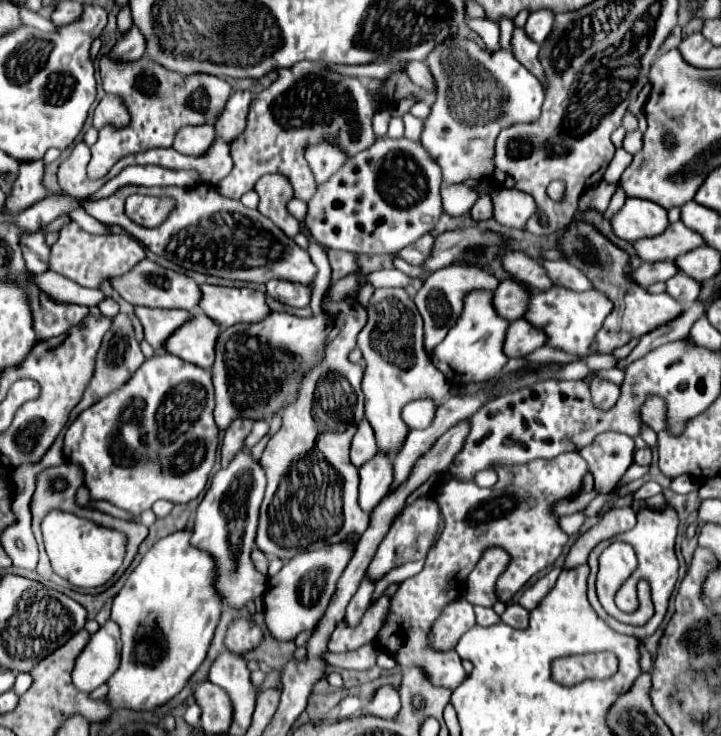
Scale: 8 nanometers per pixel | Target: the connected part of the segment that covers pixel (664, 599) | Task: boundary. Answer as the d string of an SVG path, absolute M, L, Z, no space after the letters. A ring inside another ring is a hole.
M667 506L667 508L663 508L663 510L651 510L651 508L647 508L647 510L643 510L641 514L637 514L637 524L635 524L635 528L631 528L631 530L627 530L627 532L621 532L621 534L615 534L615 536L611 536L609 540L599 542L599 544L589 552L589 560L587 560L587 564L589 564L589 568L591 568L591 574L589 574L589 580L587 580L589 602L591 602L593 610L599 614L599 618L603 618L613 630L617 630L617 632L621 632L621 634L635 636L635 638L647 638L647 636L651 636L651 634L657 630L657 626L661 624L661 620L663 620L663 616L665 616L665 612L667 612L667 602L669 602L669 596L671 596L671 592L673 592L673 588L675 588L673 584L677 582L677 570L679 570L679 562L677 562L677 556L675 556L675 552L673 552L673 544L675 544L675 536L677 536L677 526L679 526L679 518L677 518L677 512L675 512L671 506ZM615 540L629 542L629 544L635 548L635 554L637 554L637 560L639 560L639 566L637 566L637 570L633 572L633 576L621 586L621 592L619 592L619 596L617 596L617 604L619 604L621 608L635 610L635 608L637 608L635 584L637 584L639 580L645 580L645 582L649 582L649 586L651 586L651 600L653 600L653 606L655 606L655 614L653 614L651 620L649 620L647 624L643 624L643 626L631 626L631 624L617 622L615 618L611 618L611 616L601 608L601 604L599 604L599 600L597 600L597 594L595 594L597 558L599 558L599 554L601 554L611 542L615 542Z

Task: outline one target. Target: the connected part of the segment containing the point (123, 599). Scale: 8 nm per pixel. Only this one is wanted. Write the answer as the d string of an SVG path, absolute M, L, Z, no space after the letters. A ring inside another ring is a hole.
M177 530L153 544L153 548L143 556L137 568L127 576L123 588L113 598L111 620L121 630L121 666L109 678L109 704L117 708L133 710L153 710L167 700L171 700L195 674L201 662L207 656L213 632L221 618L223 598L217 590L217 562L205 550L197 550L191 540L193 530ZM137 656L145 656L145 662L139 662Z

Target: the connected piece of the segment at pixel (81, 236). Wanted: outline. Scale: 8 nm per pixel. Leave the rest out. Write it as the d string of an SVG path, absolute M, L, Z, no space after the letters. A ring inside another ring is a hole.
M69 222L61 228L57 244L51 246L49 264L51 270L71 278L73 282L87 288L97 288L103 278L109 278L113 274L125 274L125 270L131 270L143 258L143 246L129 234L89 234L83 232L75 222Z

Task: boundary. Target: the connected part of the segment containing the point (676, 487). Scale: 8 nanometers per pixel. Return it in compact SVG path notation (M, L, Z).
M689 475L679 476L672 480L672 491L680 494L688 494L693 490L698 491L699 483Z

